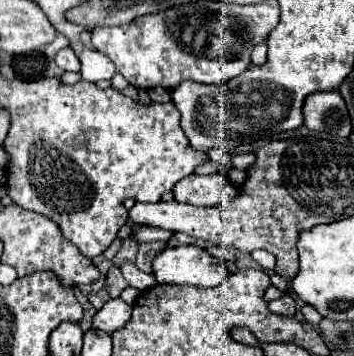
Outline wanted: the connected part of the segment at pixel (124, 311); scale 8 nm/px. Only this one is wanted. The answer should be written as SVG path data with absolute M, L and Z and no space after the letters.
M109 299L93 317L93 327L103 329L107 333L113 333L115 329L123 327L131 317L131 305L127 305L121 299Z

